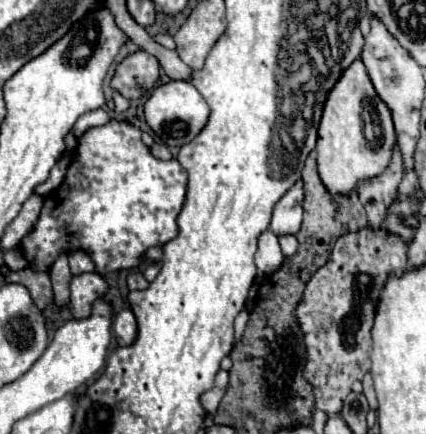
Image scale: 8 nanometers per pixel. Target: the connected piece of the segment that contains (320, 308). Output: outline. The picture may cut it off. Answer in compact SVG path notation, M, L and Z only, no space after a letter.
M365 227L339 237L331 259L311 277L305 297L297 307L297 319L309 353L303 375L315 387L317 409L329 417L341 413L351 385L369 371L371 327L377 315L379 295L391 275L405 275L407 269L407 245L397 237L385 235L385 231Z

